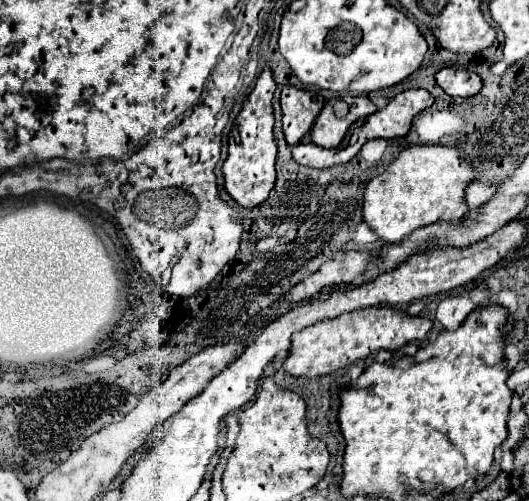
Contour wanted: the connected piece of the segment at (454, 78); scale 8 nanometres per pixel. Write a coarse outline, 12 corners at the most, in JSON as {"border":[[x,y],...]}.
{"border":[[439,70],[435,80],[449,96],[475,96],[483,86],[475,72]]}

